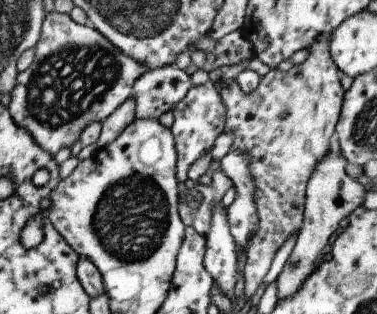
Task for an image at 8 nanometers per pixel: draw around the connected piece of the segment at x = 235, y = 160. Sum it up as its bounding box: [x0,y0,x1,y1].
[219,149,260,252]

